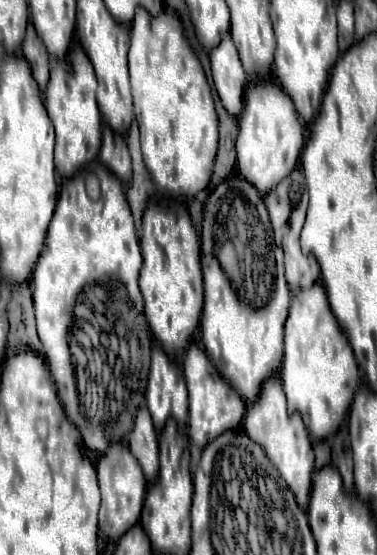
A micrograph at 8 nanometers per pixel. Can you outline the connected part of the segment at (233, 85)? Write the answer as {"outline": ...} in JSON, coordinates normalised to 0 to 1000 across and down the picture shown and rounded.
{"outline":[[[599,56],[599,67],[589,67],[589,81],[557,95],[562,114],[562,142],[568,157],[605,196],[610,207],[631,211],[647,196],[647,157],[658,150],[653,128],[642,124],[642,114],[631,110],[631,92],[621,88],[621,74],[610,74],[610,59]]]}

